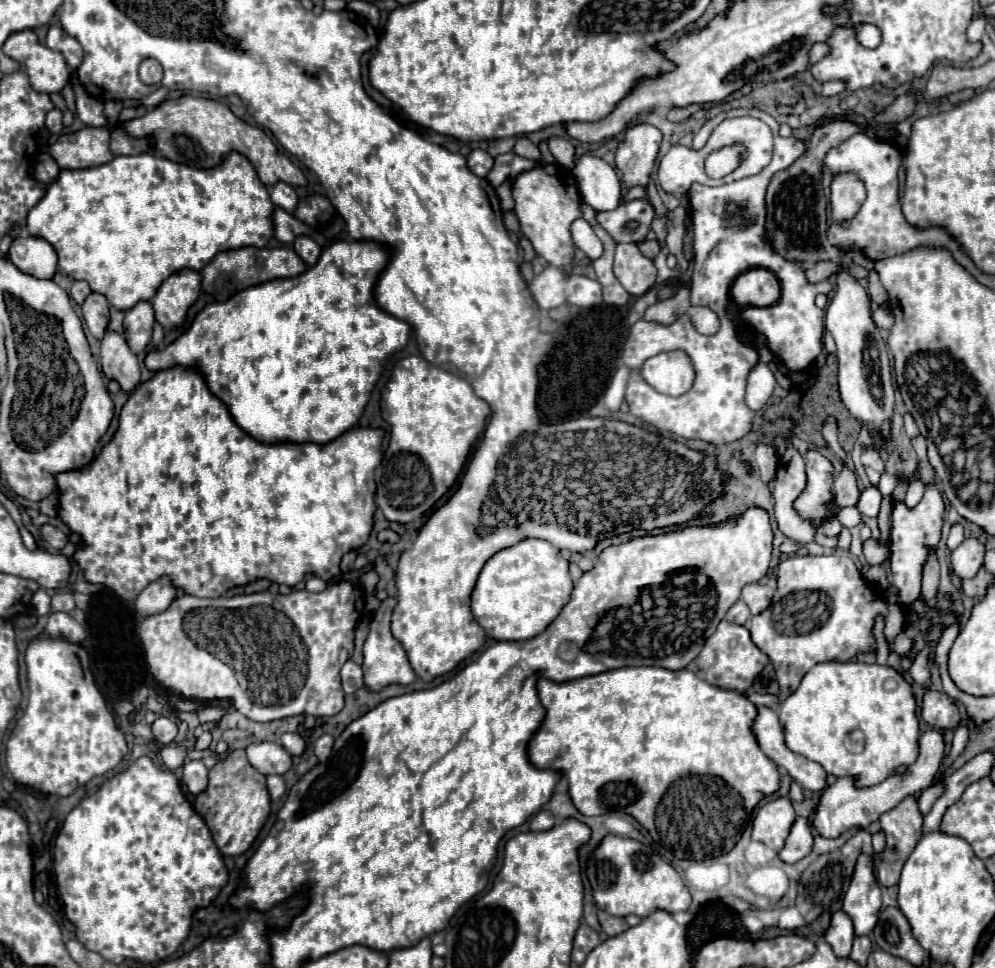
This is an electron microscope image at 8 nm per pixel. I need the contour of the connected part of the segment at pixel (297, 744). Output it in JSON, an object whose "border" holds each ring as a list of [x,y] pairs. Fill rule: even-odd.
{"border":[[[284,734],[280,738],[280,744],[290,752],[290,754],[302,754],[304,752],[304,740],[298,734]]]}

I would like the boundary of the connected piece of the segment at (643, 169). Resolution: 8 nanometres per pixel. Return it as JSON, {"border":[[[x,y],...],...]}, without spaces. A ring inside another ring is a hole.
{"border":[[[636,124],[626,130],[626,138],[616,150],[616,168],[628,190],[634,186],[648,190],[660,142],[662,134],[656,126]]]}

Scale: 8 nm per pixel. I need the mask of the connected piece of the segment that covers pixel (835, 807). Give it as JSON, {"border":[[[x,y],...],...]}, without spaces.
{"border":[[[928,730],[928,732],[924,732],[920,736],[920,756],[918,756],[918,760],[914,764],[910,764],[904,774],[888,776],[886,780],[882,780],[882,782],[878,782],[874,786],[866,786],[866,788],[858,788],[854,784],[852,776],[838,778],[836,784],[828,786],[822,792],[818,810],[812,816],[814,828],[818,830],[820,836],[826,836],[826,838],[836,838],[836,836],[840,836],[842,832],[846,832],[850,828],[868,828],[884,812],[894,808],[902,798],[906,798],[910,794],[916,794],[916,792],[922,792],[934,782],[934,778],[936,778],[936,774],[940,770],[940,764],[944,760],[944,748],[946,748],[946,744],[944,744],[942,732]]]}

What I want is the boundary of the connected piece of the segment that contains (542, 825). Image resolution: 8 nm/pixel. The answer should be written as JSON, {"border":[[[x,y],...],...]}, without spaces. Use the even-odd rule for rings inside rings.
{"border":[[[540,810],[538,814],[534,814],[532,816],[532,820],[530,820],[530,830],[550,830],[552,826],[556,824],[556,818],[548,812],[548,810]]]}

